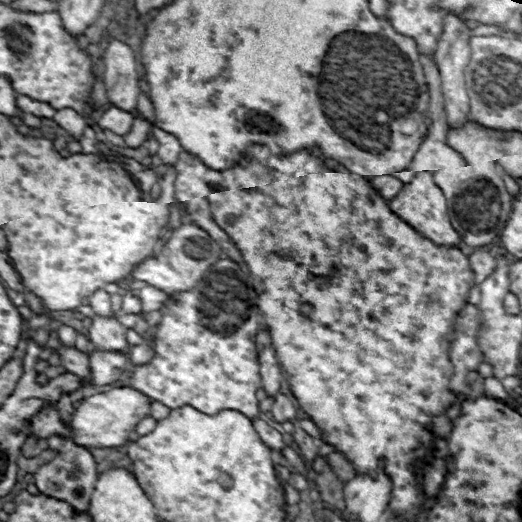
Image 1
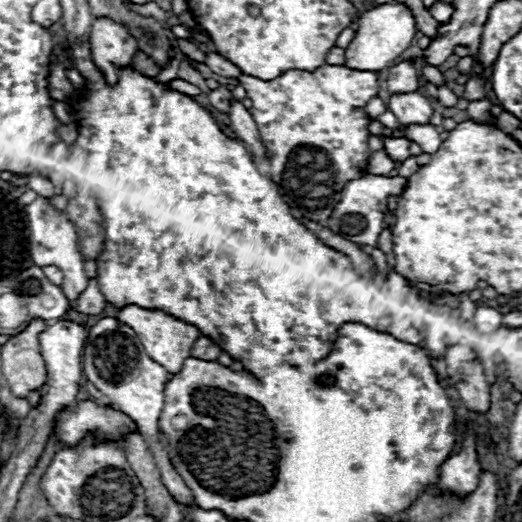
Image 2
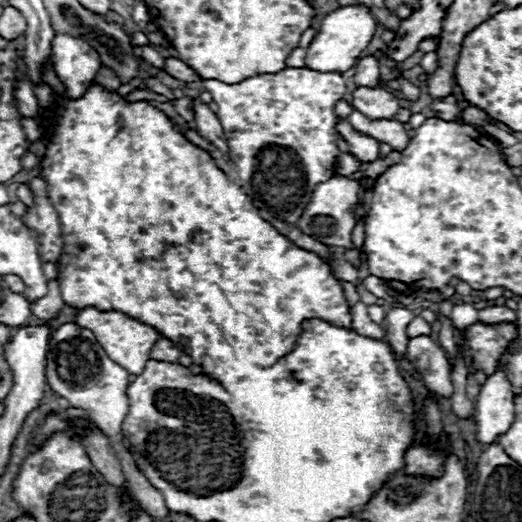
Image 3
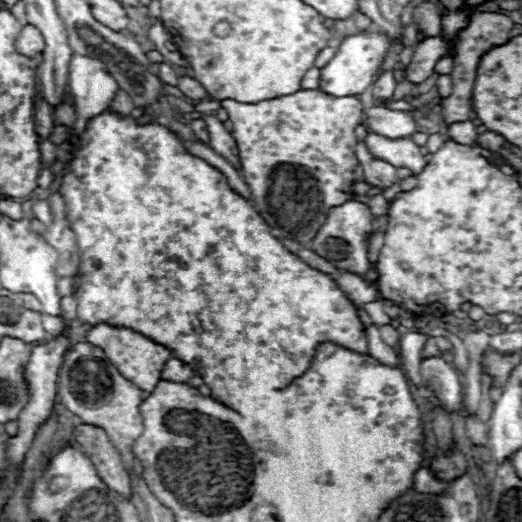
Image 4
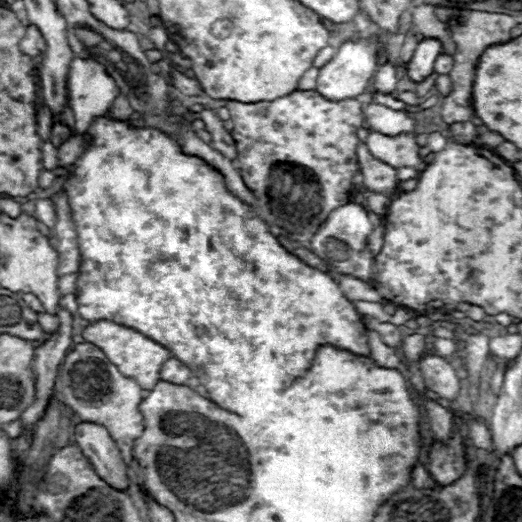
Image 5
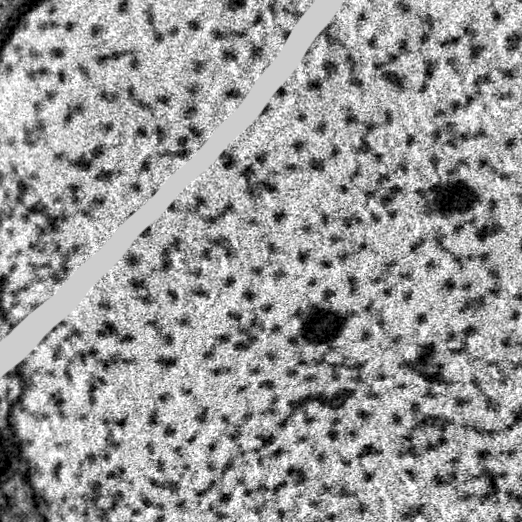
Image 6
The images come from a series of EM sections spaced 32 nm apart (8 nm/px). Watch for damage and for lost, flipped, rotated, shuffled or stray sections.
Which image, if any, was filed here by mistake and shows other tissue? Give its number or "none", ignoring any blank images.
6

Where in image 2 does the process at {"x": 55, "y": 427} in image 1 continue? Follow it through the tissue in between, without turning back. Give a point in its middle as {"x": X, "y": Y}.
{"x": 442, "y": 13}

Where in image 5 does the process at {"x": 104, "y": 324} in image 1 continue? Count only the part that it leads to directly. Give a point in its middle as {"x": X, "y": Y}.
{"x": 383, "y": 120}

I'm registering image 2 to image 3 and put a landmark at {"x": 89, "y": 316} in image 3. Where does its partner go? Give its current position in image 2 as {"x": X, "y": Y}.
{"x": 129, "y": 312}

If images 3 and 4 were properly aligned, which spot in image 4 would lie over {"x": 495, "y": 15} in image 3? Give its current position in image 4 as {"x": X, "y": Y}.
{"x": 512, "y": 39}

